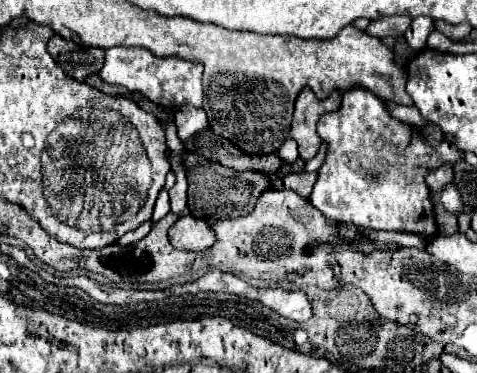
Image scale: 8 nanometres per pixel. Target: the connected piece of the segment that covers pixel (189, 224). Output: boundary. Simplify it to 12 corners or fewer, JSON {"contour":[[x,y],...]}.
{"contour":[[180,216],[168,230],[178,250],[200,252],[214,244],[204,220]]}

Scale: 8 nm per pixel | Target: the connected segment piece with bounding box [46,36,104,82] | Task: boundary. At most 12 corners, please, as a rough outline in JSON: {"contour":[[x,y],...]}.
{"contour":[[60,36],[48,40],[50,56],[84,82],[104,64],[102,48],[82,48]]}

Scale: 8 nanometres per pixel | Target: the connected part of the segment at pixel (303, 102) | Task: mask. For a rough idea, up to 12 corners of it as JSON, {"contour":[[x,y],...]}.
{"contour":[[310,88],[296,98],[290,136],[300,158],[312,160],[322,144],[316,124],[342,106],[334,90],[318,100]]}

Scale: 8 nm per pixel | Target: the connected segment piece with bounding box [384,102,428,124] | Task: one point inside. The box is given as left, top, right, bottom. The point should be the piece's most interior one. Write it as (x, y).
(408, 114)

